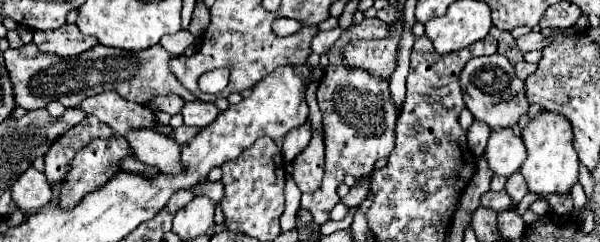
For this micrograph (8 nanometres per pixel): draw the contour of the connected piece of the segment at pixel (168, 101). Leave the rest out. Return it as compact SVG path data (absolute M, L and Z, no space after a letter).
M165 94L165 96L155 96L145 104L153 114L157 112L167 112L167 114L177 114L183 108L183 98L177 94Z

